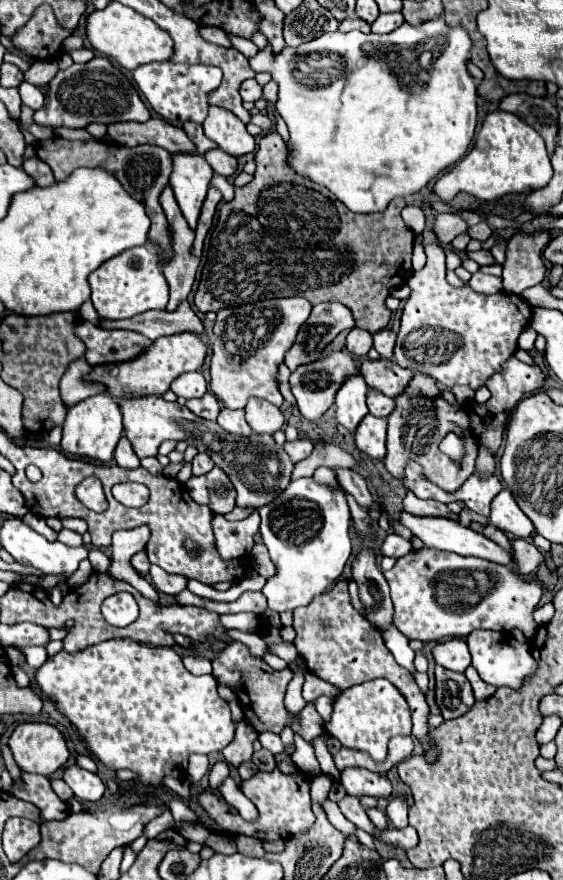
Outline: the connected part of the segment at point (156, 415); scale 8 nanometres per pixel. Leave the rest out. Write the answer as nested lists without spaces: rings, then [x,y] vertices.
[[[161,396],[147,398],[121,398],[119,400],[125,424],[125,436],[133,444],[133,450],[139,458],[157,456],[161,442],[165,440],[185,440],[195,446],[199,452],[207,452],[213,462],[229,476],[237,490],[237,506],[265,506],[273,502],[291,482],[293,462],[283,450],[277,446],[271,434],[251,434],[251,436],[235,436],[225,432],[217,422],[203,420],[195,416],[189,408],[179,406],[177,402],[165,402]]]

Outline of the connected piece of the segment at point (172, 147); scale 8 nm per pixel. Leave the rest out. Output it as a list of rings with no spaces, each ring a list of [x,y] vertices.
[[[151,118],[147,122],[109,124],[107,134],[123,146],[139,146],[143,142],[155,142],[157,146],[163,146],[171,154],[195,152],[195,144],[187,138],[185,130],[169,124],[163,118]]]

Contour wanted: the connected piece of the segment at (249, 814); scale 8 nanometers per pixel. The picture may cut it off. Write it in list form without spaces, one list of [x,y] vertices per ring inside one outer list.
[[[227,776],[221,784],[219,784],[219,794],[245,818],[245,820],[255,820],[257,818],[257,808],[241,794],[241,790],[237,788],[235,780],[231,776]]]

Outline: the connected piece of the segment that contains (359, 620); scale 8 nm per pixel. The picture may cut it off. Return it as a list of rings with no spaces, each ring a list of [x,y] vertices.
[[[345,582],[335,584],[331,590],[315,596],[309,606],[297,608],[293,612],[293,616],[295,616],[293,628],[297,632],[295,646],[311,674],[319,676],[321,680],[329,682],[331,686],[335,686],[339,690],[351,688],[355,684],[361,684],[361,682],[367,682],[373,678],[387,678],[389,682],[393,682],[399,688],[399,692],[405,696],[405,700],[411,706],[411,712],[413,712],[413,736],[423,744],[427,762],[433,764],[439,758],[439,750],[435,750],[435,742],[429,736],[431,734],[431,728],[427,724],[429,706],[425,702],[425,694],[415,684],[411,672],[401,668],[395,662],[393,654],[383,644],[379,630],[351,606],[347,584]]]

